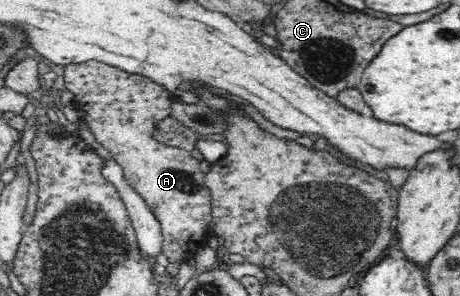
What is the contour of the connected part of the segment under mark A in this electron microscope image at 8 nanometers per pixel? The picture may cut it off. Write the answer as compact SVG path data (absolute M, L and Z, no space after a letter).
M87 62L85 66L63 65L63 82L67 93L74 96L73 106L80 112L80 118L92 132L95 140L103 145L111 156L123 166L126 180L137 193L147 199L149 209L155 213L162 230L162 250L169 261L181 263L193 258L198 247L206 246L207 232L211 222L212 208L210 190L205 185L205 174L201 172L199 160L193 159L188 151L165 144L155 137L157 124L170 116L173 101L172 91L150 78L138 74L125 74L113 66L101 66L99 62Z

